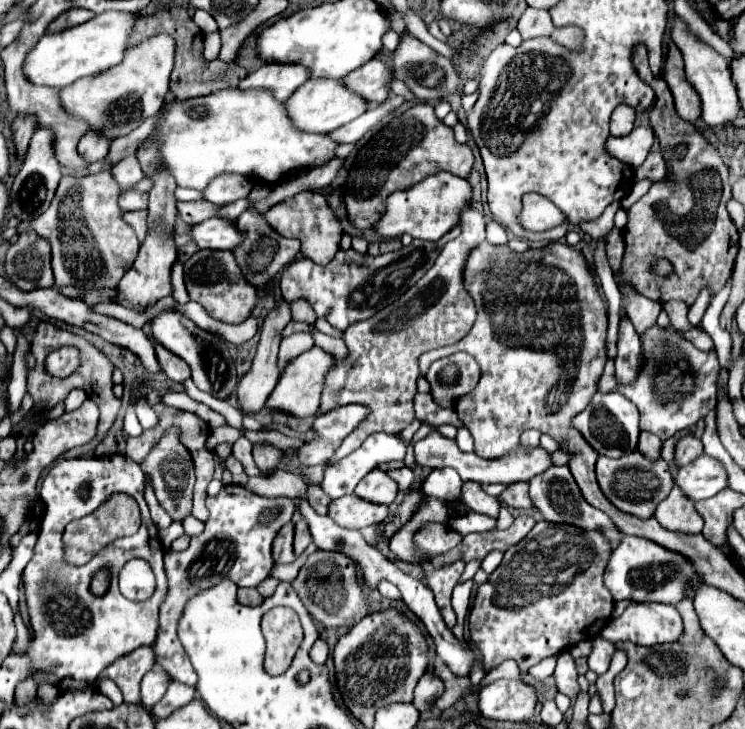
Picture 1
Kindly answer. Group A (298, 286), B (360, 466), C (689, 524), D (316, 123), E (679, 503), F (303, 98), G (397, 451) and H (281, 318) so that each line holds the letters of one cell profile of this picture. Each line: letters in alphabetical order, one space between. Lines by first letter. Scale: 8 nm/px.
A
B G
C E
D F
H

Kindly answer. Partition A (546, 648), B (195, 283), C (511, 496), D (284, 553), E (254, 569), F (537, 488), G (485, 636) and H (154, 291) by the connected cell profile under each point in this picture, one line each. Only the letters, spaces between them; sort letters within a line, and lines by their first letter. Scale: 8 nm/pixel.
A G
B
C
D
E
F
H

